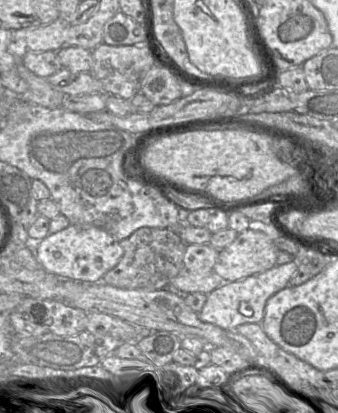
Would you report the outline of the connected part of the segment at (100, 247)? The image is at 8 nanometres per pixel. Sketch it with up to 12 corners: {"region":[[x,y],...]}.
{"region":[[70,224],[35,242],[43,269],[102,281],[124,255],[105,229]]}

